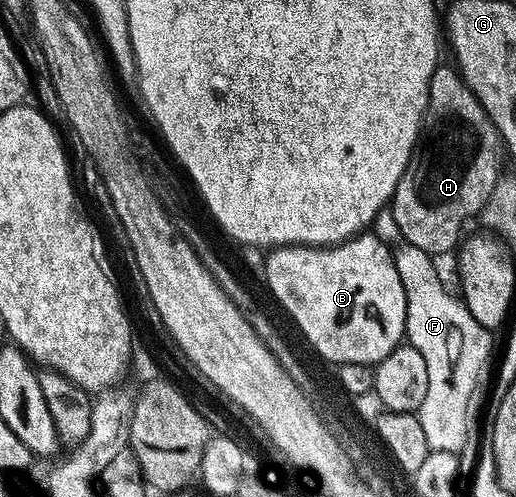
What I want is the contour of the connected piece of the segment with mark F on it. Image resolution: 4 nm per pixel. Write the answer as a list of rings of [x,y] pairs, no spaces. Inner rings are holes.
[[[405,240],[399,241],[399,246],[393,247],[396,272],[400,272],[400,284],[404,284],[406,297],[406,333],[409,345],[424,356],[424,365],[428,368],[428,392],[424,396],[424,404],[416,411],[419,422],[424,428],[425,439],[431,451],[450,452],[456,455],[463,453],[466,441],[470,438],[470,401],[478,390],[478,381],[482,378],[482,369],[490,358],[491,331],[485,330],[468,312],[465,302],[457,293],[449,294],[438,270],[434,267],[435,259],[428,252],[416,248]]]

